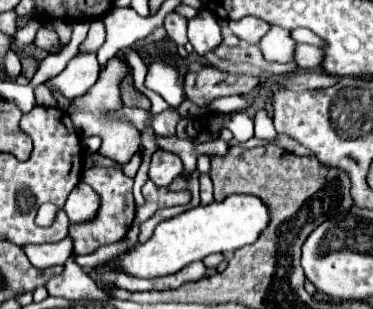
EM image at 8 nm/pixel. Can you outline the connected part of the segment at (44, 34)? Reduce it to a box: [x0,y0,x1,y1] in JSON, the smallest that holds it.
[34,27,60,53]

